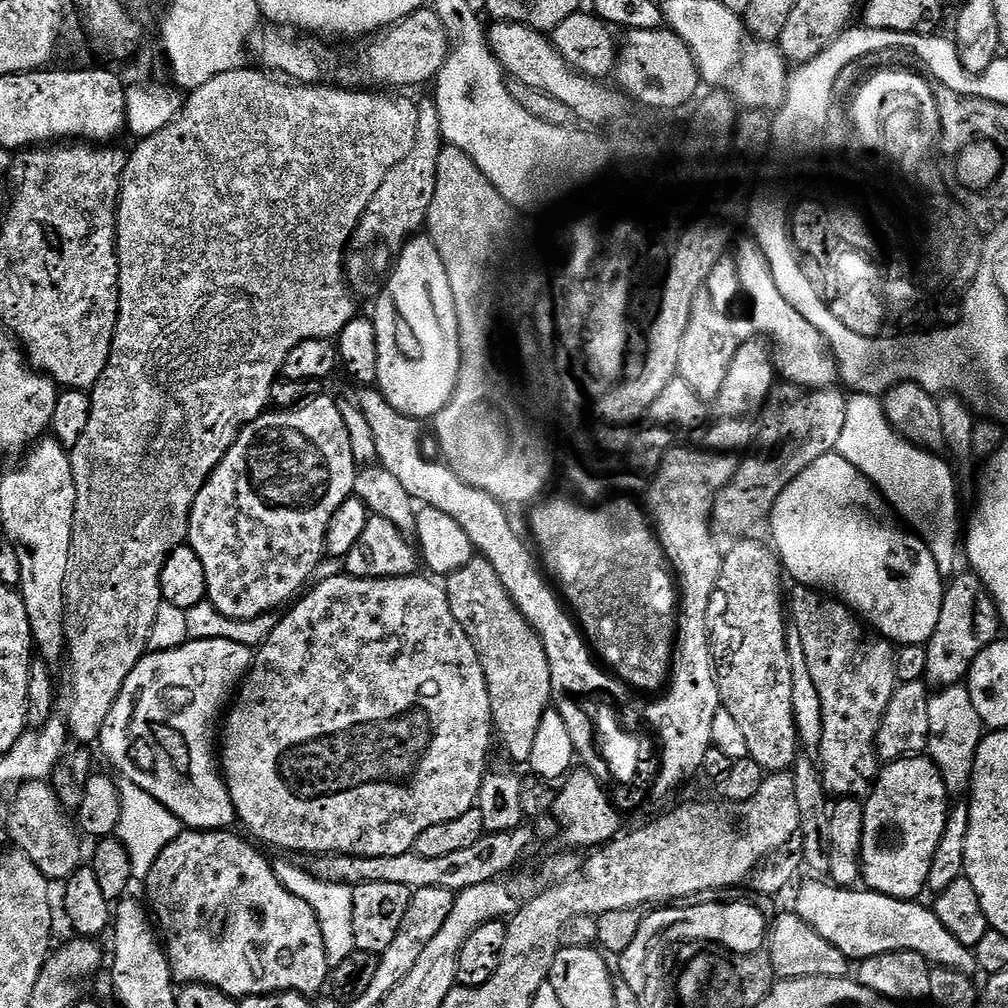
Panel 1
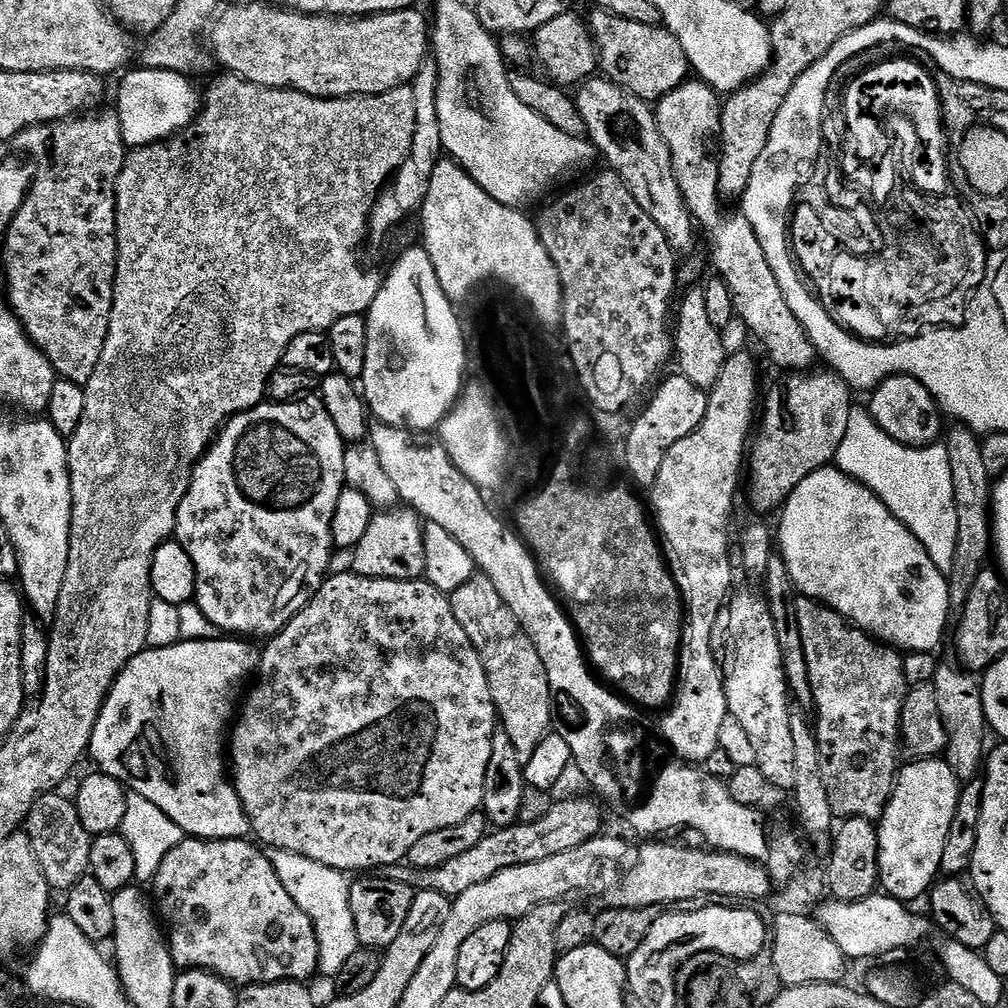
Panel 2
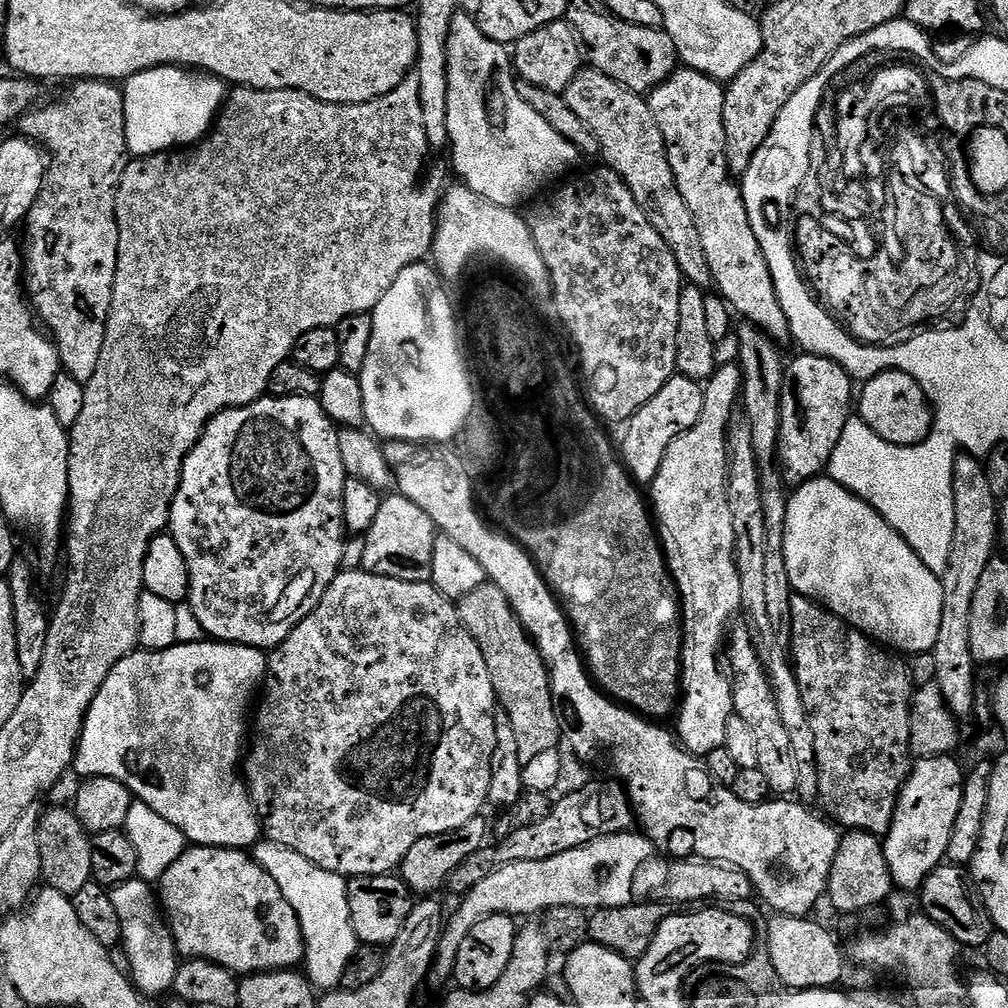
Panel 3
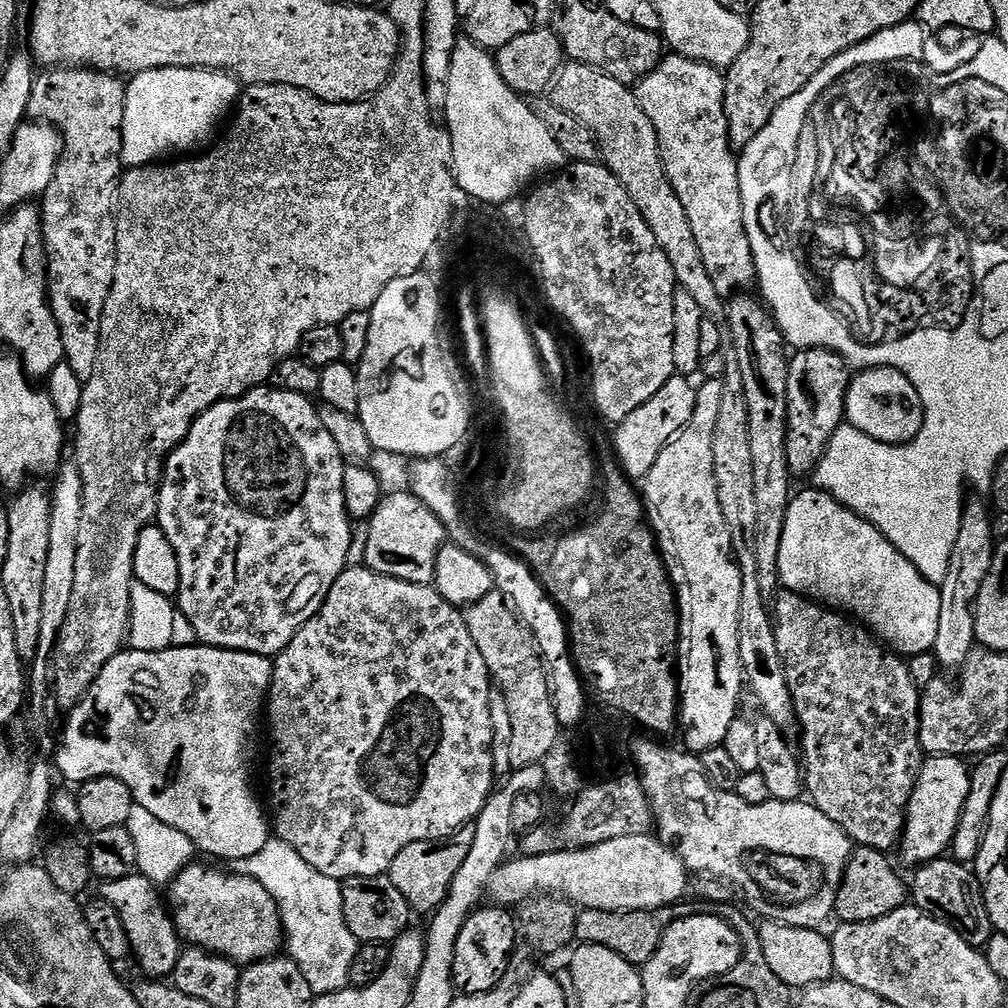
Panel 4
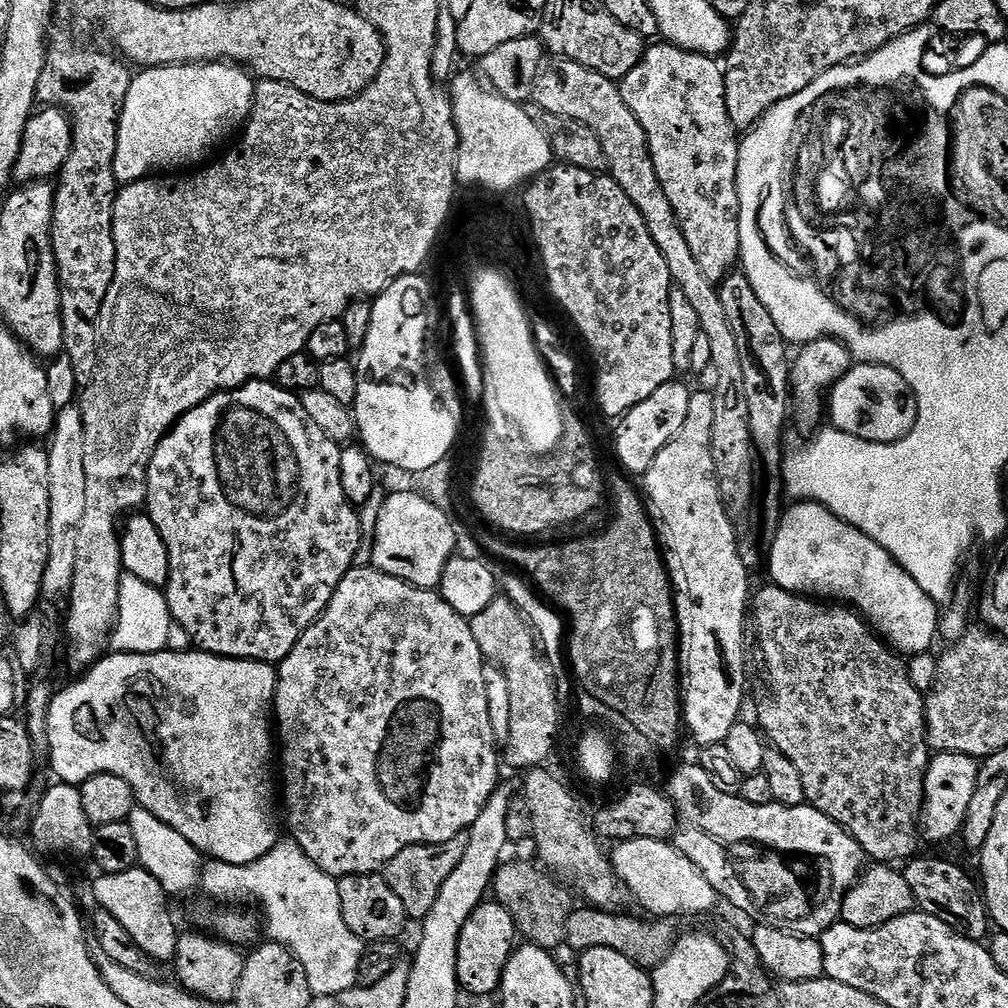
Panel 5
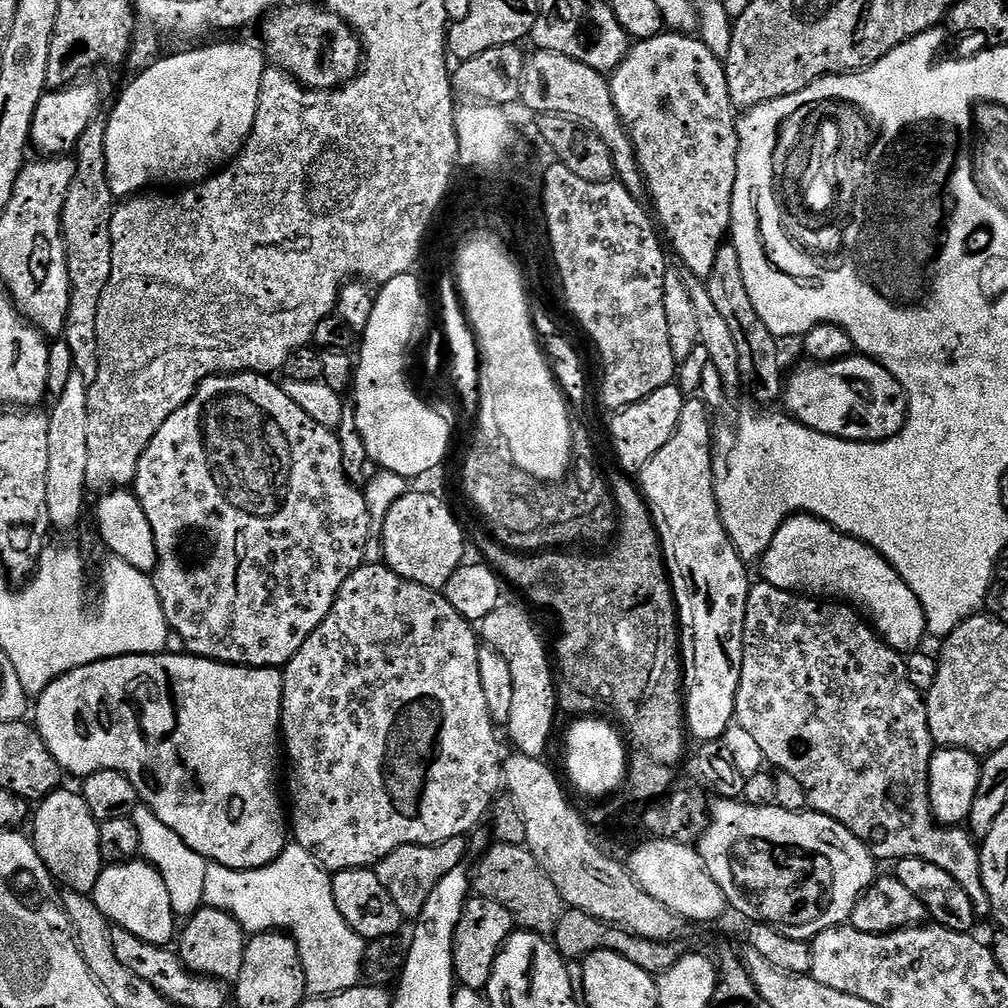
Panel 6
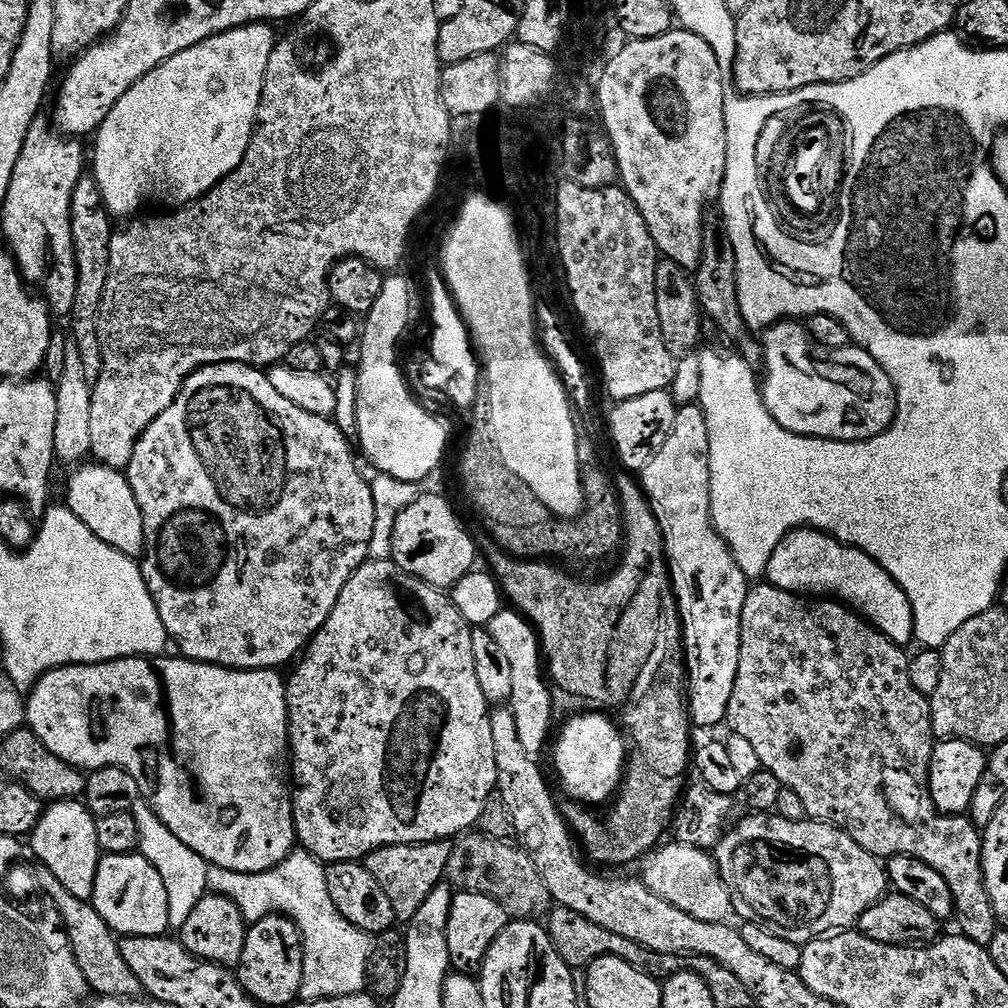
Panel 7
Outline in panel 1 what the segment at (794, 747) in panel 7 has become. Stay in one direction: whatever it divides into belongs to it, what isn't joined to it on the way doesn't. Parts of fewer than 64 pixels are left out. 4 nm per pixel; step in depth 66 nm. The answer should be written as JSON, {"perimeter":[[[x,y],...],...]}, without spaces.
{"perimeter":[[[803,586],[793,587],[790,592],[790,620],[794,623],[794,630],[802,638],[802,646],[806,650],[806,666],[810,666],[810,678],[814,678],[814,686],[818,686],[818,698],[822,698],[822,746],[818,749],[818,767],[824,778],[824,788],[832,798],[864,798],[872,791],[877,776],[882,771],[882,761],[876,752],[876,735],[880,733],[880,725],[884,722],[884,715],[890,706],[892,696],[896,693],[898,681],[896,679],[896,653],[891,640],[885,640],[875,631],[869,630],[845,605],[832,598],[825,598],[821,593]]]}

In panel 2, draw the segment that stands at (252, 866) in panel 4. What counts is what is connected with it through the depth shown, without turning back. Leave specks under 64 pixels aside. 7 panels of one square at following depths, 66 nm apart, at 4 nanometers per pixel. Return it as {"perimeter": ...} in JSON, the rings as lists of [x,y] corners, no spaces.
{"perimeter":[[[268,848],[267,853],[268,861],[274,866],[278,878],[282,878],[282,886],[286,886],[286,894],[290,894],[290,898],[302,906],[314,926],[314,934],[318,938],[319,975],[334,978],[350,959],[350,954],[361,947],[358,930],[354,930],[354,914],[350,914],[352,886],[349,877],[337,868],[322,866],[322,862],[314,862],[302,854],[281,848]]]}

